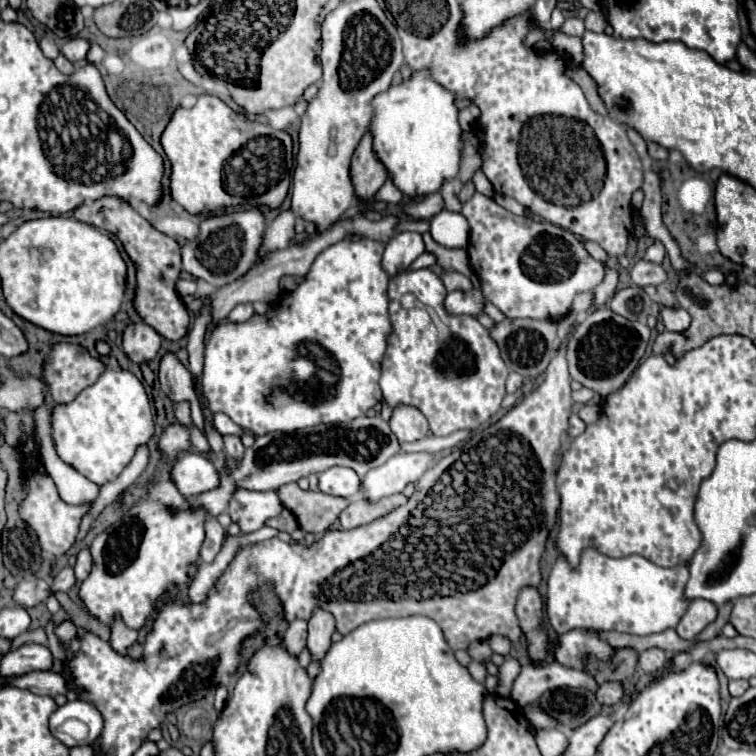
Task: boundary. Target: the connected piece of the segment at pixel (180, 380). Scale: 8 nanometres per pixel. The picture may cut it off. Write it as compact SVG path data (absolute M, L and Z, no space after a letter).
M165 354L163 356L161 366L159 366L159 384L161 384L163 394L171 402L183 402L183 400L187 400L190 403L193 424L205 436L202 409L195 390L193 390L193 376L177 360L175 354Z

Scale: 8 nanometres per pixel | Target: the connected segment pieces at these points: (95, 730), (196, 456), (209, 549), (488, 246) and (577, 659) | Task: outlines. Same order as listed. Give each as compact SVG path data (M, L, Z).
M75 700L75 702L67 702L65 706L61 706L61 708L57 708L53 714L51 714L51 718L49 718L49 728L51 728L51 732L61 740L63 736L59 734L59 726L65 722L65 720L71 720L71 718L75 718L75 720L81 720L81 722L85 722L87 726L89 726L89 736L87 736L87 744L93 744L99 736L101 736L101 732L103 732L103 716L101 716L101 712L93 706L93 704L89 704L89 702L83 702L83 700Z
M189 452L177 458L171 468L171 480L185 498L213 490L219 484L215 466L199 452Z
M207 518L205 520L205 542L201 546L201 560L203 562L213 562L215 556L219 554L223 542L225 542L225 528L215 520L215 518Z
M479 192L463 204L461 214L471 226L467 254L481 280L483 296L507 318L559 322L571 312L575 296L593 290L605 276L603 264L593 260L577 236L565 228L515 216Z
M571 630L559 636L555 660L569 668L583 668L583 658L587 654L595 654L599 662L607 662L613 648L601 642L595 634L587 630Z

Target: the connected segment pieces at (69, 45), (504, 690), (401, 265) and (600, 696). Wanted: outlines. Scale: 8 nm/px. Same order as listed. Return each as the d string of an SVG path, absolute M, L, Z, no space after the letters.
M73 38L73 40L67 40L63 46L61 46L61 54L69 60L69 62L79 62L79 60L85 60L85 54L89 50L89 42L83 40L83 38Z
M505 658L505 664L499 668L499 690L497 690L497 694L499 696L509 696L509 690L511 690L511 684L513 684L513 680L517 678L517 674L519 674L519 662L517 660L513 660L513 658Z
M401 232L401 234L393 236L389 240L389 244L385 246L381 266L387 274L397 276L397 274L405 272L411 266L411 262L423 252L425 252L425 244L421 240L421 234Z
M608 682L599 687L596 698L601 705L617 704L625 697L624 685L621 682Z

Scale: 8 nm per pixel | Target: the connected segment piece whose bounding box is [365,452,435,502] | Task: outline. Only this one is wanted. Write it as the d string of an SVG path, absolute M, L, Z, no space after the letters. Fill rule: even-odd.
M431 452L395 454L383 466L373 468L365 476L365 496L375 502L383 496L403 492L405 484L415 484L425 474L433 464L433 458Z

